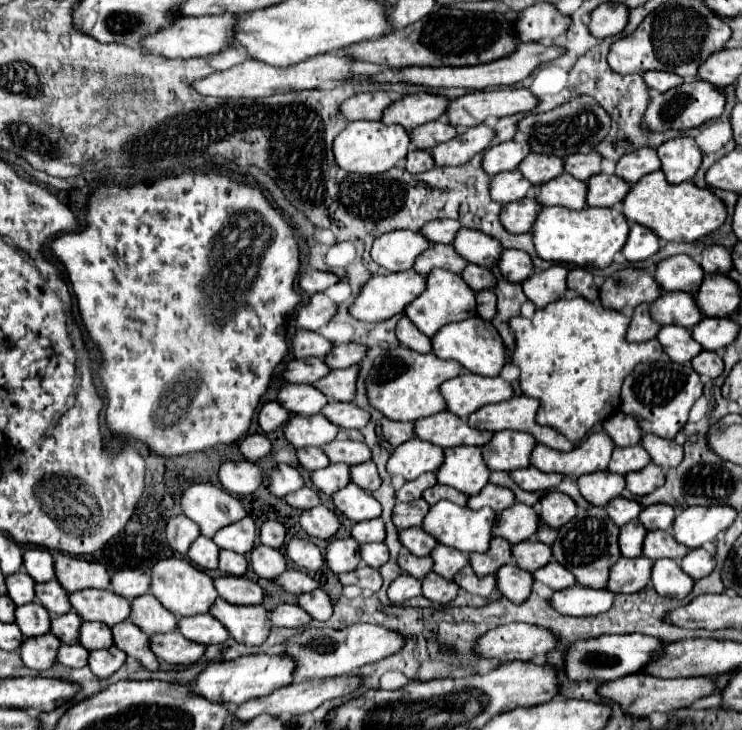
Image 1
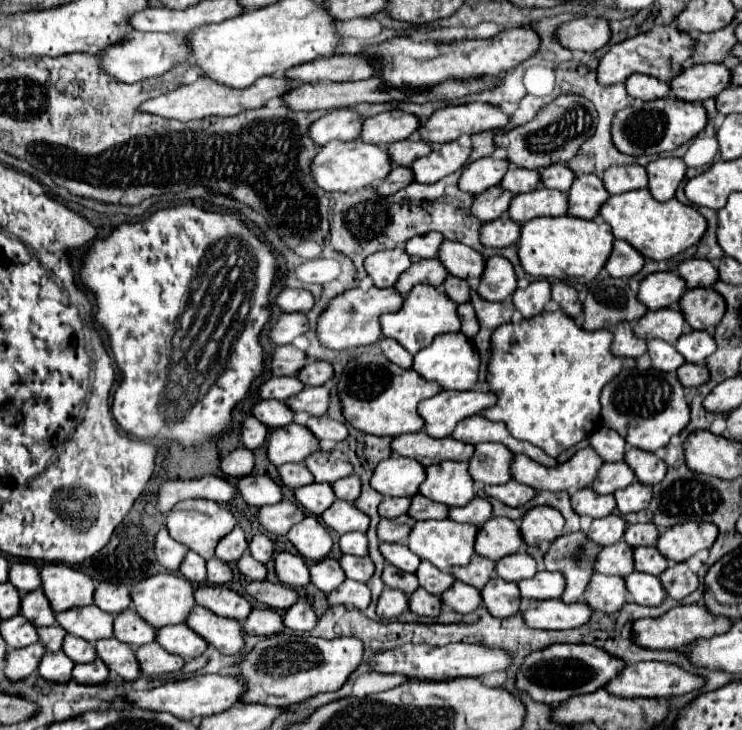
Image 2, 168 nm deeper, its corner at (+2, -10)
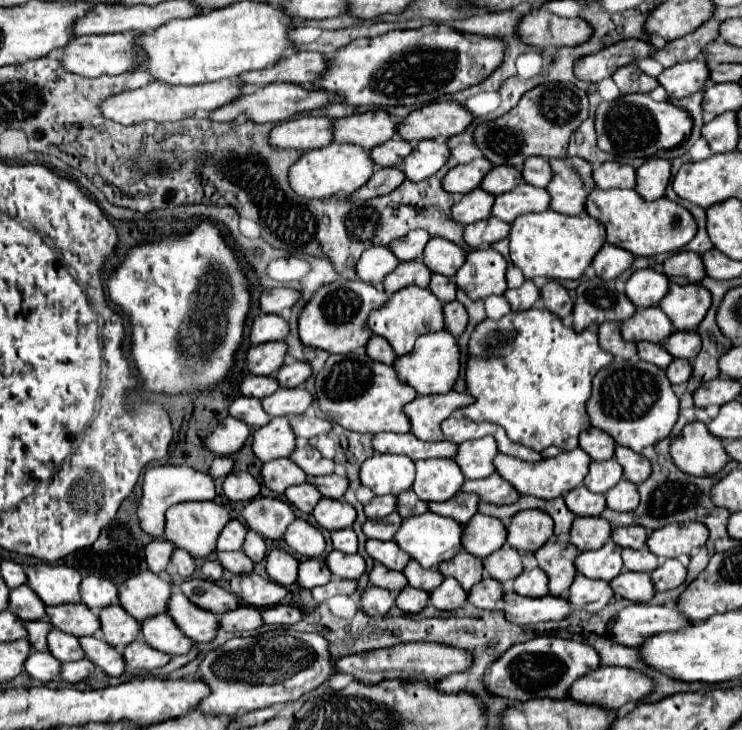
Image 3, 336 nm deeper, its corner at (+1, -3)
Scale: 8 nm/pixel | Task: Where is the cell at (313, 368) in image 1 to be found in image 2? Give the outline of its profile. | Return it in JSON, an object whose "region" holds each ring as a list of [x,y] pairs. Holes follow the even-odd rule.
{"region":[[[270,377],[258,387],[260,399],[276,399],[276,401],[286,401],[288,397],[300,393],[304,385],[296,377]]]}

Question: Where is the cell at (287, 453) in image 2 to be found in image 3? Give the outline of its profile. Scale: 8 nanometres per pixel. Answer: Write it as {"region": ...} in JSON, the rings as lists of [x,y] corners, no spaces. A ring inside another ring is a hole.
{"region":[[[287,416],[273,418],[267,426],[253,432],[253,452],[261,462],[291,456],[295,450],[295,436]]]}

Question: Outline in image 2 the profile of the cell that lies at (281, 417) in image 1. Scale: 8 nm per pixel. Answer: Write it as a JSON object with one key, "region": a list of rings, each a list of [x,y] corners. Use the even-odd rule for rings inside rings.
{"region":[[[246,417],[242,421],[242,429],[240,429],[240,441],[244,449],[254,451],[256,447],[260,447],[266,441],[268,435],[268,427],[262,425],[258,419],[254,417]]]}

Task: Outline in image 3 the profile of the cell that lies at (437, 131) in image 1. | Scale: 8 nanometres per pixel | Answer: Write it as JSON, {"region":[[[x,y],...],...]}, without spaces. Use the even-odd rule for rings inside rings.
{"region":[[[391,138],[385,144],[373,148],[371,156],[373,156],[373,162],[379,166],[401,166],[409,152],[413,152],[413,146],[409,142]]]}

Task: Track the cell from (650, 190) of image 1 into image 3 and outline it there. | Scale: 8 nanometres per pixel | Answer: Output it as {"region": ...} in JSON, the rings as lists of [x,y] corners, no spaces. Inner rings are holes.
{"region":[[[595,188],[587,198],[589,216],[601,220],[607,228],[607,242],[629,250],[635,256],[655,256],[663,252],[681,250],[693,236],[697,234],[697,222],[693,214],[681,204],[659,198],[655,202],[647,202],[635,190],[599,190]]]}

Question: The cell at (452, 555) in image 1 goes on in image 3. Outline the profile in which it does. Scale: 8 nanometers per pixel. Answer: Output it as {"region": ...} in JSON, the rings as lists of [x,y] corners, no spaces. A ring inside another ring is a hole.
{"region":[[[411,560],[411,564],[405,566],[403,574],[407,576],[407,580],[413,588],[421,588],[421,590],[427,590],[427,592],[437,588],[445,580],[445,576],[437,568],[425,570],[421,564],[417,564],[417,560]]]}

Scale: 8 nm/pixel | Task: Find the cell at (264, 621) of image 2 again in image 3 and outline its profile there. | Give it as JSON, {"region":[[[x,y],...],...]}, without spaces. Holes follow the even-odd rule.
{"region":[[[239,606],[233,612],[225,612],[219,616],[219,624],[227,632],[243,632],[243,630],[255,630],[263,626],[261,620],[261,610],[259,608],[249,608],[249,606]]]}

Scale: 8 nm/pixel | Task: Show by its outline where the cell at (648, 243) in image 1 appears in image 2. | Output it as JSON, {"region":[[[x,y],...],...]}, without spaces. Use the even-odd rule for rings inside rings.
{"region":[[[616,241],[604,269],[608,271],[610,277],[624,279],[624,277],[636,275],[642,269],[642,265],[644,265],[644,257],[638,251],[632,251],[632,247],[628,247],[628,243]]]}

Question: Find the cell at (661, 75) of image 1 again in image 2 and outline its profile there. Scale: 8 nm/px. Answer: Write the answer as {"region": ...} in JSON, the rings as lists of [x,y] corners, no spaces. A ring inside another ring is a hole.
{"region":[[[630,75],[626,79],[626,91],[630,97],[634,99],[642,99],[642,101],[652,101],[652,99],[662,99],[670,93],[670,85],[662,83],[650,75]]]}

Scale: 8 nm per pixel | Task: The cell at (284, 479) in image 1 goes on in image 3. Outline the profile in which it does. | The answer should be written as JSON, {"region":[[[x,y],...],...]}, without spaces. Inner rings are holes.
{"region":[[[231,472],[223,482],[223,490],[233,502],[247,502],[261,494],[261,482],[249,472]]]}

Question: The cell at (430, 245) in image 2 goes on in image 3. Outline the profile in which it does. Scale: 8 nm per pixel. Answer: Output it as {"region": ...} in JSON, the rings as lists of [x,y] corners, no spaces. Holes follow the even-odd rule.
{"region":[[[413,230],[403,238],[397,238],[395,242],[389,244],[389,248],[397,254],[399,260],[419,260],[423,256],[423,248],[429,242],[429,232],[425,230]]]}

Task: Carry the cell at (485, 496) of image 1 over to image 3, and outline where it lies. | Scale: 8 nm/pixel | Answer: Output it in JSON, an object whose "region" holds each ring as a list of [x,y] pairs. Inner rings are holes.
{"region":[[[459,492],[457,496],[445,500],[445,502],[429,502],[429,510],[441,516],[449,516],[461,524],[467,524],[477,514],[479,496],[469,492]]]}

